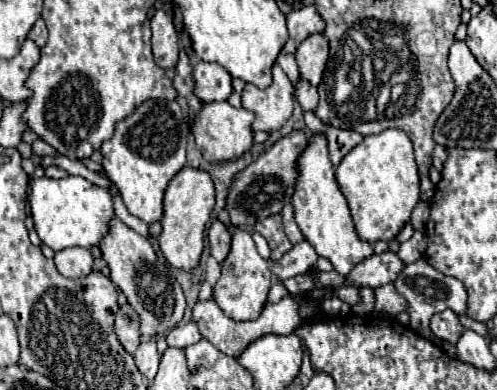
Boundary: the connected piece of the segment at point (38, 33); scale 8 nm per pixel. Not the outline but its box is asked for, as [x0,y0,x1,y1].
[29,17,47,47]

